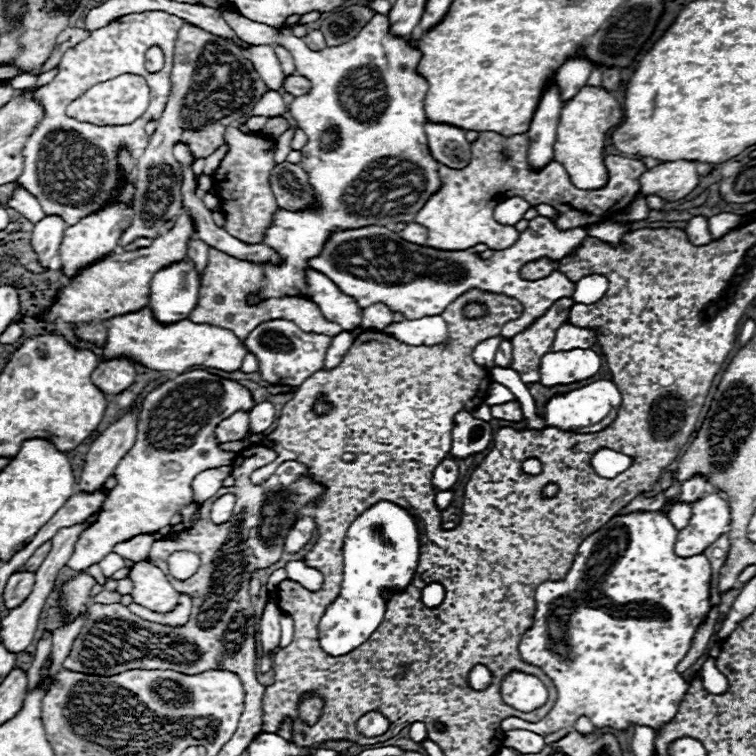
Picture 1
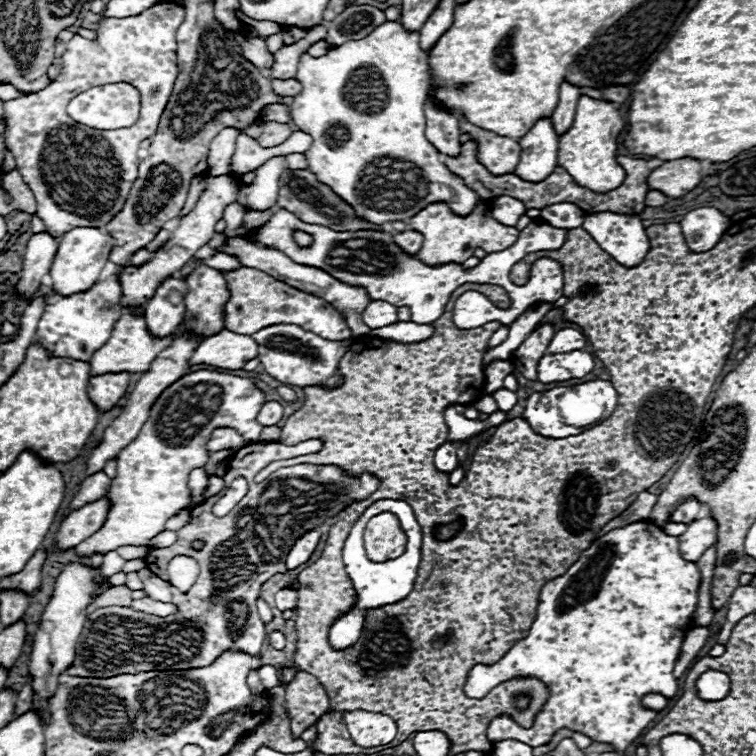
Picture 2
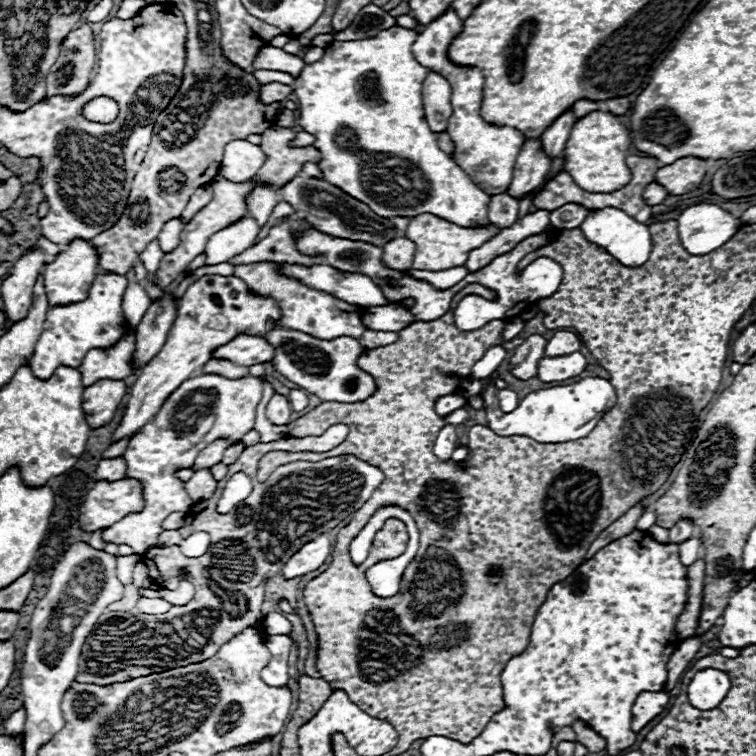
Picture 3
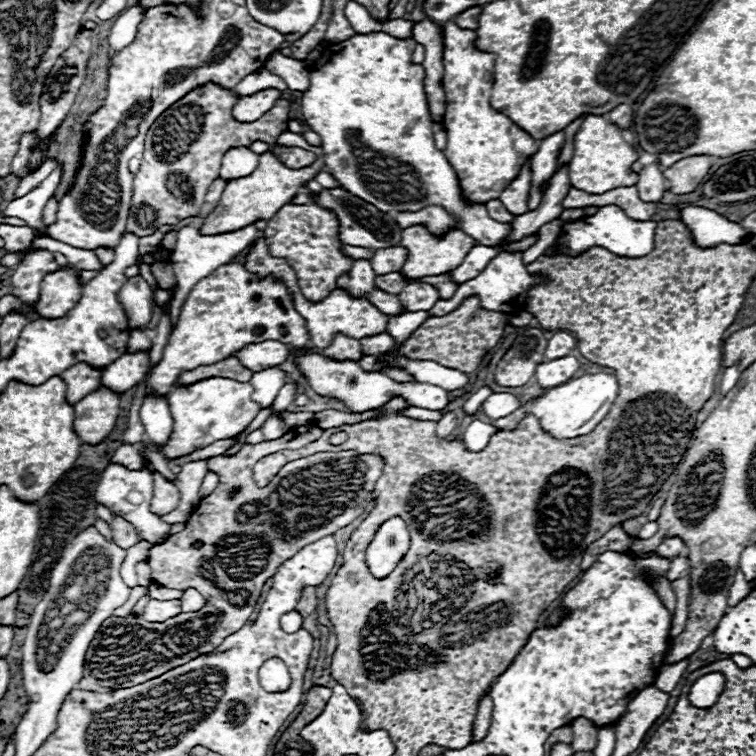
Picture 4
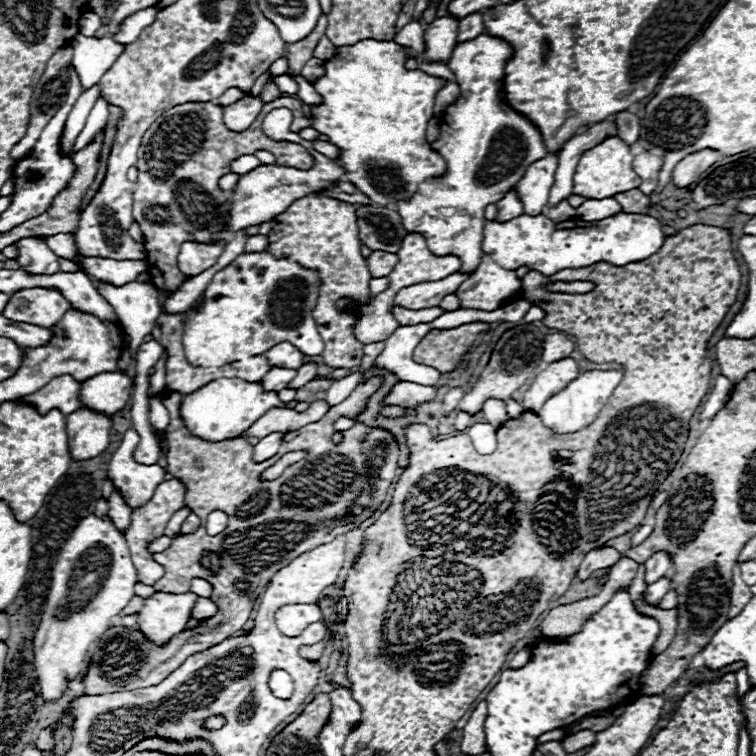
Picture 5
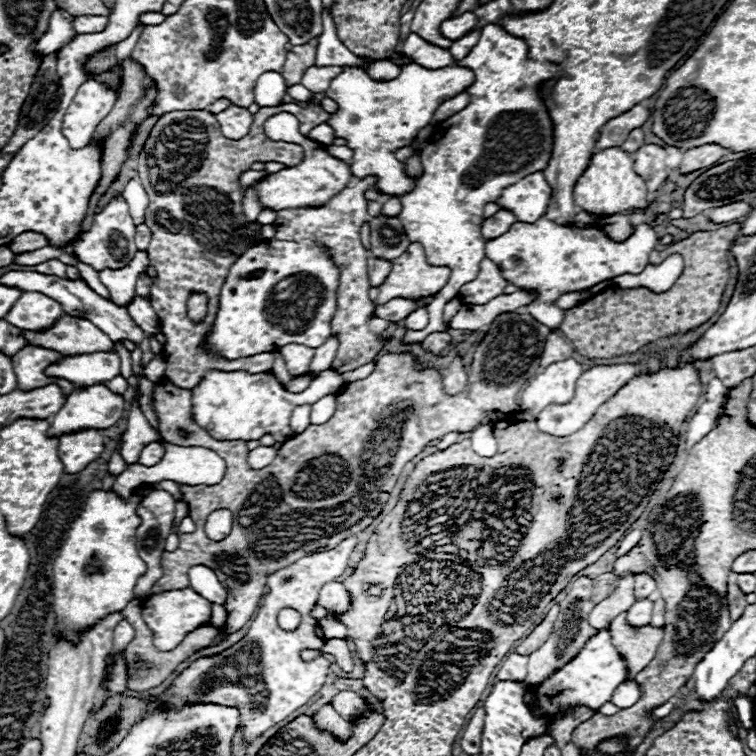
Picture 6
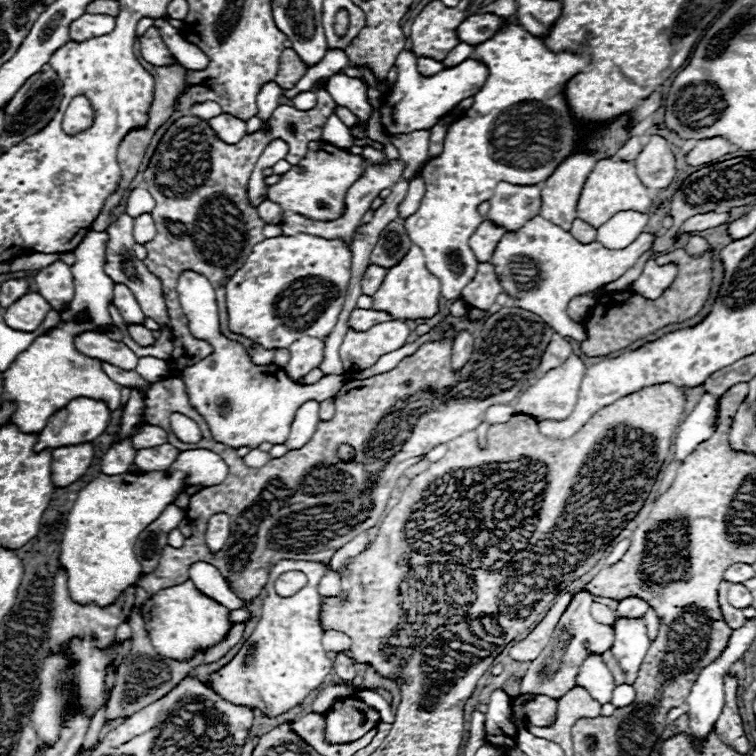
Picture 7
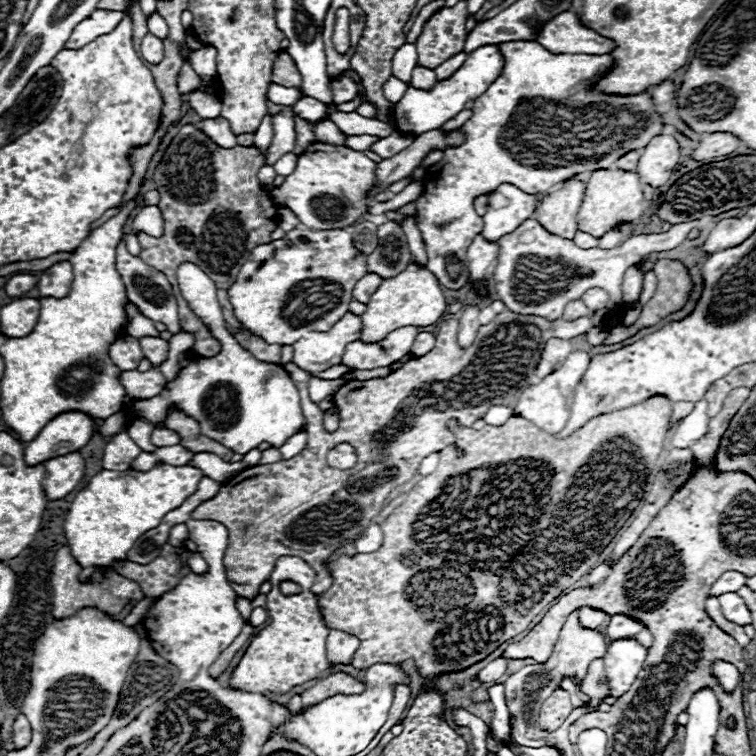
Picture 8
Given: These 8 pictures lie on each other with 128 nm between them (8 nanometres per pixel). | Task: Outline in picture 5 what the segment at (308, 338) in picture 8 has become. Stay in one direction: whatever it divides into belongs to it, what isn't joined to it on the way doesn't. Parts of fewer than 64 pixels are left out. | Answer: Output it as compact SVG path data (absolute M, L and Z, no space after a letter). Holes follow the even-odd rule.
M454 272L454 274L446 276L444 280L406 286L406 288L398 290L394 304L406 304L406 308L434 308L442 302L442 298L446 294L454 294L458 290L458 284L462 284L462 280L466 280L466 278L470 278L470 274ZM280 342L280 344L272 346L268 352L264 352L264 356L268 358L270 366L298 370L302 366L302 356L304 354L298 348L294 348L290 342Z

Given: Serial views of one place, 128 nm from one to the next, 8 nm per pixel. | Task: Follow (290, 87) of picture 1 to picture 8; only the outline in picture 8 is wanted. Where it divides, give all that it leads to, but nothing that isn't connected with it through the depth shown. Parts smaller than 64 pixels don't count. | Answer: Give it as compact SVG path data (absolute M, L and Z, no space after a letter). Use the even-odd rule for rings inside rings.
M218 116L218 120L204 120L200 126L216 144L220 144L222 148L234 148L236 142L236 134L230 130L230 122L222 116Z

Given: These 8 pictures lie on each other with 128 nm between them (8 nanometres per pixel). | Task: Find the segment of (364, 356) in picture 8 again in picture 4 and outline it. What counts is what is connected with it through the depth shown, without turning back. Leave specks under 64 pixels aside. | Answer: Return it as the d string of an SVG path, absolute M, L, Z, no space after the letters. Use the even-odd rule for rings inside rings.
M316 204L282 206L270 220L264 230L266 246L270 256L284 258L298 276L300 288L308 300L322 300L336 288L336 278L350 270L354 260L342 256L340 240L338 240L338 220L328 210ZM336 336L334 338L334 344L326 350L328 356L334 356L336 360L346 360L346 358L352 358L352 360L360 360L362 358L362 346L358 340L354 338L348 338L348 336Z

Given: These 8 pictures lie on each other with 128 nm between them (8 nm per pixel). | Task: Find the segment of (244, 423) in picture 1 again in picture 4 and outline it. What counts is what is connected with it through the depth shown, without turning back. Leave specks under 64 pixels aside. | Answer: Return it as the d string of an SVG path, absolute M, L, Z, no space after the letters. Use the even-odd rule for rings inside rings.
M196 460L196 462L188 462L182 466L182 472L178 474L178 482L174 482L182 494L182 500L178 504L178 508L166 516L162 516L162 520L166 522L186 522L188 516L194 512L194 508L198 506L198 490L202 484L202 478L208 472L208 460Z

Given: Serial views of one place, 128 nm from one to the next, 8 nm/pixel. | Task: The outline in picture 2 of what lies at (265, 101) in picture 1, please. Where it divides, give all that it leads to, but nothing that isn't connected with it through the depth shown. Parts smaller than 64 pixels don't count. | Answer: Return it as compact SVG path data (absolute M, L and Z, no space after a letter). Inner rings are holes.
M268 104L268 106L264 106L264 110L260 112L260 118L262 118L264 122L268 122L268 120L276 120L276 122L290 122L288 106L284 106L284 104ZM226 128L212 140L208 154L208 176L220 176L228 172L228 162L234 154L238 134L240 132L234 128Z

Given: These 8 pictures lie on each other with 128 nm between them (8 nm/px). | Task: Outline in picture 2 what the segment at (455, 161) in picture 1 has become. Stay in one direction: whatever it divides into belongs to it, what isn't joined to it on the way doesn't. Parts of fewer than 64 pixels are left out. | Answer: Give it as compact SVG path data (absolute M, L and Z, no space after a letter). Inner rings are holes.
M430 100L426 102L426 138L440 154L456 158L460 154L460 126L458 116L436 108Z

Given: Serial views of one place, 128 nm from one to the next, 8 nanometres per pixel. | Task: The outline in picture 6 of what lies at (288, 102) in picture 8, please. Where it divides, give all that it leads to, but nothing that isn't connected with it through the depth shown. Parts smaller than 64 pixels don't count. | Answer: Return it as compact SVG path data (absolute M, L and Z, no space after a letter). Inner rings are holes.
M322 12L322 22L324 22L324 30L318 42L318 50L316 50L316 66L348 66L348 64L360 64L360 60L356 58L356 54L352 54L336 36L336 28L332 22L332 16L326 12ZM384 60L384 62L376 62L368 68L370 76L374 76L376 80L388 80L388 78L396 78L400 74L402 66L393 64L390 60Z

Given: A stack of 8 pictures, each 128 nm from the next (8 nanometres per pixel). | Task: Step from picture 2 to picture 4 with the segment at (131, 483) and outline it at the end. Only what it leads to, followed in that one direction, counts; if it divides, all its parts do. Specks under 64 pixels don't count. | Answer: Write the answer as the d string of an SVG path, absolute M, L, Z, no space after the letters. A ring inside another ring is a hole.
M216 376L198 380L190 386L176 388L168 398L170 414L174 418L174 430L168 442L164 446L158 446L156 450L168 460L176 460L192 454L194 450L206 448L216 440L234 438L260 412L260 406L250 398L252 390L254 388L250 382L236 382L230 378L216 378ZM154 470L154 498L152 498L152 506L150 510L156 516L164 516L170 514L178 504L180 504L180 492L178 488L168 482L158 470Z

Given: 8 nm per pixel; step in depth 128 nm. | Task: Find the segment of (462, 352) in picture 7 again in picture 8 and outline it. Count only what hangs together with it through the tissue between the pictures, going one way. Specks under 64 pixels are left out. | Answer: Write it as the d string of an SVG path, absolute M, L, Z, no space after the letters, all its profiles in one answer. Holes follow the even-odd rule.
M468 306L462 316L460 316L460 328L458 328L458 346L460 348L468 348L474 342L474 336L480 328L478 322L478 314L480 310L476 306Z

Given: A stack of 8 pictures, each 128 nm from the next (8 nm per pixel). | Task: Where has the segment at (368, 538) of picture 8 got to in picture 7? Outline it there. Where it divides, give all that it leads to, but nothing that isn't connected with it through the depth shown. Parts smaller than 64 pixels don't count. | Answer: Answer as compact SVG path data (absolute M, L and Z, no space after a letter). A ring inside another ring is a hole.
M366 534L356 536L352 542L344 544L332 558L326 568L322 562L314 560L282 560L278 562L268 578L266 584L266 598L262 602L262 616L258 620L258 626L254 628L252 636L244 642L240 652L218 672L212 672L210 678L204 682L208 688L212 688L218 696L222 696L226 702L242 704L252 710L262 710L268 718L276 718L284 714L286 710L300 704L310 692L314 692L324 678L332 672L332 660L326 656L326 650L322 646L322 626L320 626L320 600L318 584L322 576L328 570L340 572L344 562L348 558L358 556L368 546ZM300 570L306 574L308 584L298 590L294 596L282 598L274 592L274 580L282 572Z

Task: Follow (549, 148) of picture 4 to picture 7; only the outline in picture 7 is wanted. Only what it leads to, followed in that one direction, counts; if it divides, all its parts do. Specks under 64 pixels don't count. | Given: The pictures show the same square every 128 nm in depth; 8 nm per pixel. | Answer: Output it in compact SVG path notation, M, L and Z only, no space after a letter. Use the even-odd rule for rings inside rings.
M500 182L490 198L488 220L494 220L506 230L522 228L530 218L538 216L542 206L540 186L518 186Z

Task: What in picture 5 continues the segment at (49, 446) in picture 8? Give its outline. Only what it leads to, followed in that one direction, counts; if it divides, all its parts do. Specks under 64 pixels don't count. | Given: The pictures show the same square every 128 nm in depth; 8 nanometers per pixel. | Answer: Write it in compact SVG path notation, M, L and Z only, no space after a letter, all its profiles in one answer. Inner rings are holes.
M102 372L92 378L88 378L82 384L80 396L82 396L82 406L102 410L110 416L114 416L118 410L126 406L132 394L132 380L128 372Z

